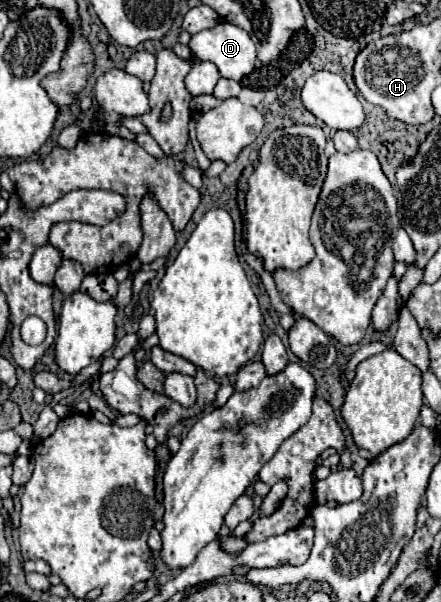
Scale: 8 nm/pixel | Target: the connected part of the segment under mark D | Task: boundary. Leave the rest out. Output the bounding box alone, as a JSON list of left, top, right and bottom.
[188,22,256,82]

